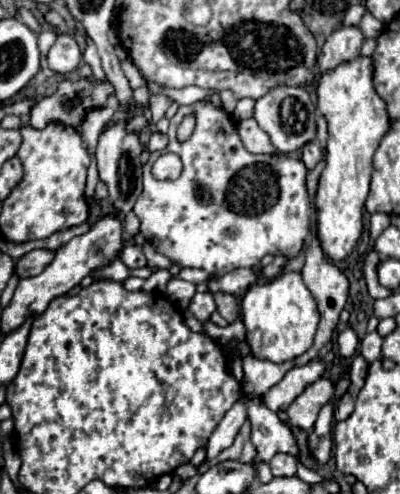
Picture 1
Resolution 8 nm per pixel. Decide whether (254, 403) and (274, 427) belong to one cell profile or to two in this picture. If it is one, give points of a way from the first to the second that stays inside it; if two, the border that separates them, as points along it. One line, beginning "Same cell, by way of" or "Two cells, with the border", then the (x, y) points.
Same cell, by way of (269, 420)

